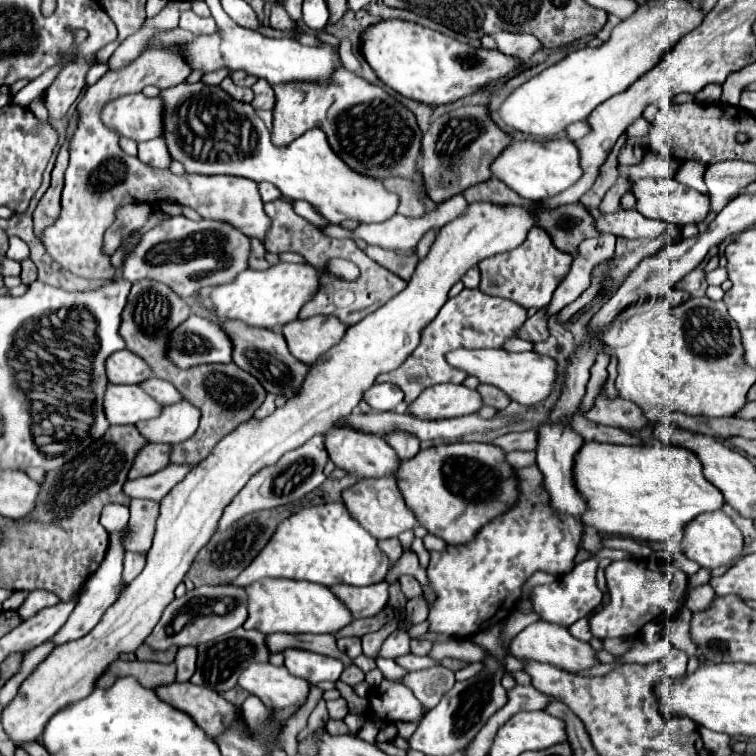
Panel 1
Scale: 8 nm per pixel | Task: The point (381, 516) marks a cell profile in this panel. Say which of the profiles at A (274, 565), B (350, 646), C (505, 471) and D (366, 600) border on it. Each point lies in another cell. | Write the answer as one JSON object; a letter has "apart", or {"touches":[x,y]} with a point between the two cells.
{"A":{"touches":[357,521]},"B":"apart","C":{"touches":[404,501]},"D":"apart"}

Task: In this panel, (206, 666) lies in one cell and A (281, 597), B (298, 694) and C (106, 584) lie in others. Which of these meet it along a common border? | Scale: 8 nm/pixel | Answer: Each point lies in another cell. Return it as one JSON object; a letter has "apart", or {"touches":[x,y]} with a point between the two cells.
{"A":{"touches":[254,630]},"B":{"touches":[248,667]},"C":"apart"}

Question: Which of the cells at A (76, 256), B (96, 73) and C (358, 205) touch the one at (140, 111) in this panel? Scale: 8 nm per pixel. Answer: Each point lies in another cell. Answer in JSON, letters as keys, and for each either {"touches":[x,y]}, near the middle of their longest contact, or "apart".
{"A":{"touches":[107,104]},"B":"apart","C":{"touches":[163,114]}}

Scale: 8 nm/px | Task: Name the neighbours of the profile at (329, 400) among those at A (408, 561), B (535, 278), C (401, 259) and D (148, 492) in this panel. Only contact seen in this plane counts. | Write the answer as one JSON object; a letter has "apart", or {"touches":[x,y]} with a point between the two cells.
{"A":"apart","B":{"touches":[510,249]},"C":{"touches":[413,271]},"D":{"touches":[175,485]}}

